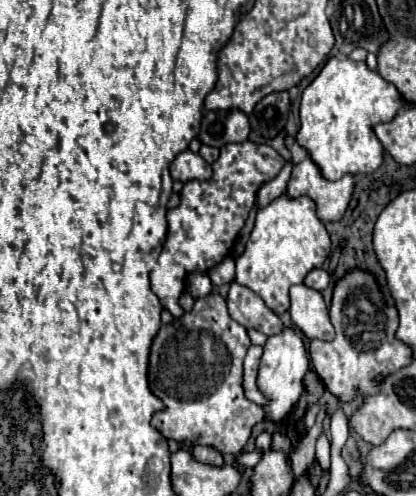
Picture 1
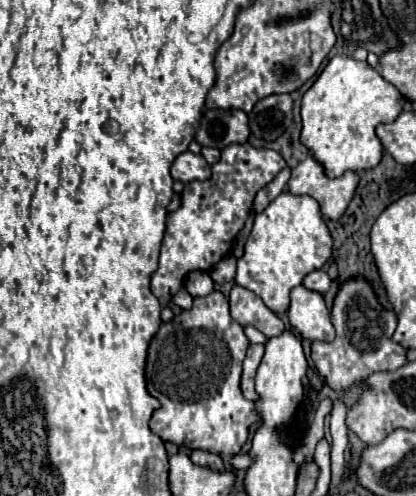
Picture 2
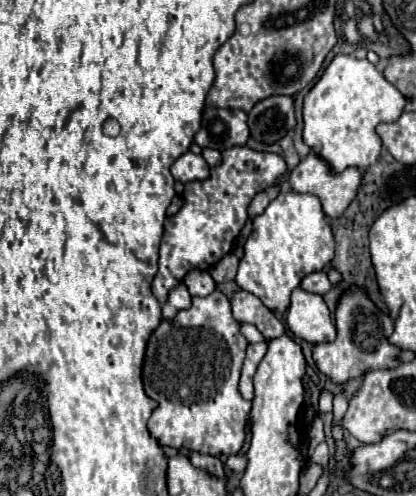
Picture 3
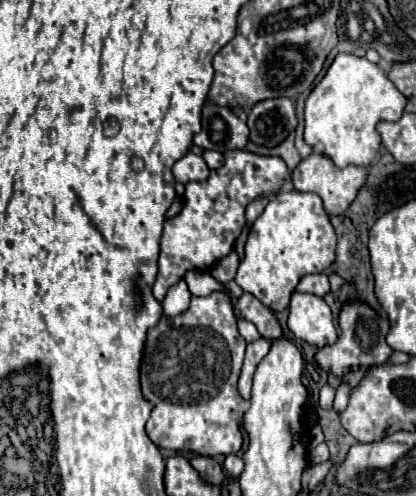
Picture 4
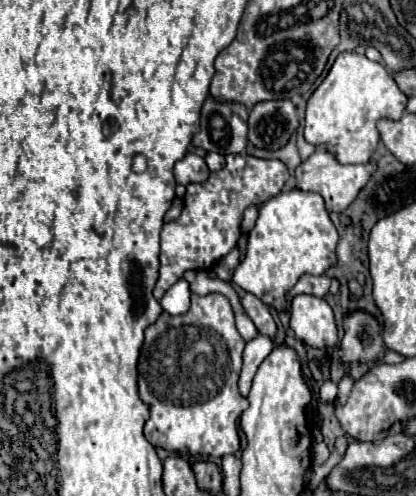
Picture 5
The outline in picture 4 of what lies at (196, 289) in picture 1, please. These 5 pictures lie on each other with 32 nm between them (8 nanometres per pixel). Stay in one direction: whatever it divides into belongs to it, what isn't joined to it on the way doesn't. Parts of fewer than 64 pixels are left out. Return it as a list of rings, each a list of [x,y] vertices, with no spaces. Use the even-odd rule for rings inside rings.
[[[194,270],[188,272],[184,276],[184,280],[186,280],[186,284],[188,284],[188,288],[190,288],[190,292],[194,296],[208,296],[214,290],[222,290],[220,282],[214,282],[214,278],[210,274],[204,276],[204,272],[198,272],[198,270],[196,272]]]

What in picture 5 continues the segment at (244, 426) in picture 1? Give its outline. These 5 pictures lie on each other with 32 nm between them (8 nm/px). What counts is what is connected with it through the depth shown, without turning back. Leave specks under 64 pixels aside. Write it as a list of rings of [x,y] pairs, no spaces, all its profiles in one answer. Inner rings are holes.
[[[192,294],[192,306],[182,316],[162,314],[156,324],[146,330],[146,340],[138,360],[140,398],[150,406],[150,418],[144,426],[146,438],[164,450],[192,458],[222,458],[240,450],[240,416],[248,408],[248,400],[238,392],[238,376],[242,368],[244,338],[234,324],[230,300],[224,294]]]

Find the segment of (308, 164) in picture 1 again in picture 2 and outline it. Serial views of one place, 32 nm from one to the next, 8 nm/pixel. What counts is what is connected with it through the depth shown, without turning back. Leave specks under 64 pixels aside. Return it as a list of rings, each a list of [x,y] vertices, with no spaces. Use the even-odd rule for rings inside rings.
[[[308,154],[296,168],[292,168],[292,176],[288,182],[288,190],[294,196],[308,194],[320,204],[320,214],[324,220],[338,220],[348,208],[358,178],[356,172],[346,172],[340,178],[328,178],[322,166]]]

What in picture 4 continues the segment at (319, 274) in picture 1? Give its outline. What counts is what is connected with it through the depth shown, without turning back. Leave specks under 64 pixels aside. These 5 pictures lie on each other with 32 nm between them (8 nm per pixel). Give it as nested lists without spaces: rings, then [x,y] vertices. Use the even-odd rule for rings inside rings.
[[[324,272],[322,274],[308,274],[300,280],[296,290],[310,292],[310,294],[316,294],[316,296],[324,296],[330,290],[330,282],[328,282],[328,276]]]

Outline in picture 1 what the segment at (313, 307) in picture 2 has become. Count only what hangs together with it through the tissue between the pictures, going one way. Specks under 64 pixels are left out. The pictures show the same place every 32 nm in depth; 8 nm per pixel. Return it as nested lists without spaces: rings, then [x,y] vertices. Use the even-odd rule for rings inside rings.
[[[296,284],[290,288],[290,316],[292,324],[306,336],[318,340],[332,340],[334,326],[328,318],[328,306],[322,294],[304,284]]]

